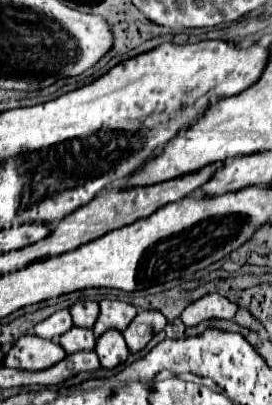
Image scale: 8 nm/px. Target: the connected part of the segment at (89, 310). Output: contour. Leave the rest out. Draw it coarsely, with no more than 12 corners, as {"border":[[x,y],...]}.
{"border":[[77,301],[69,311],[77,327],[93,327],[95,301]]}

